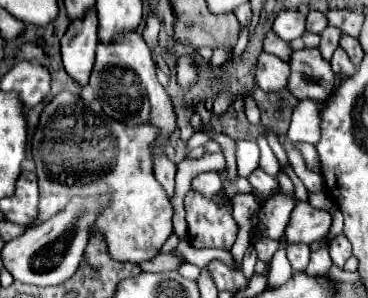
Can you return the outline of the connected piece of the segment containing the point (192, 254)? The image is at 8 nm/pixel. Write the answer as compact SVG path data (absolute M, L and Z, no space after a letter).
M182 239L180 245L176 247L176 251L184 257L184 261L194 263L198 267L206 267L206 263L210 263L212 259L219 259L224 263L232 263L234 261L230 251L224 249L202 249L200 251L200 249L194 249L188 239Z

